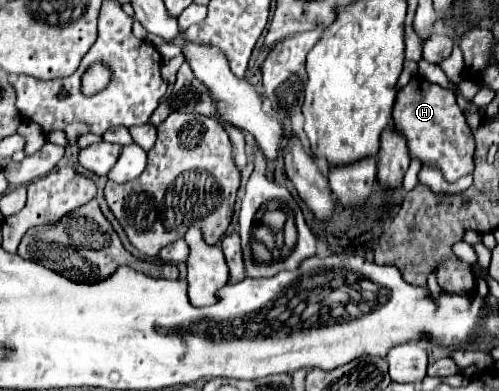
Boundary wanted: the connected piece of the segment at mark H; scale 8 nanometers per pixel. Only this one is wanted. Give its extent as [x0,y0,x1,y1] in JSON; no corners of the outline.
[393,75,475,181]

